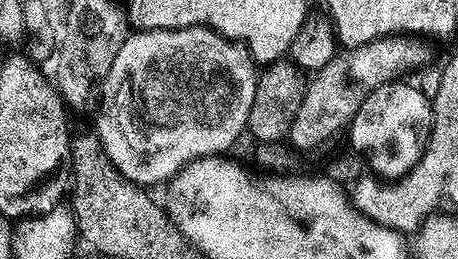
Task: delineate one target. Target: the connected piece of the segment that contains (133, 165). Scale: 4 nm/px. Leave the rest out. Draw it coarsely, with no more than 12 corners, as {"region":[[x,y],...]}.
{"region":[[213,28],[134,30],[98,140],[165,185],[247,131],[260,72]]}

